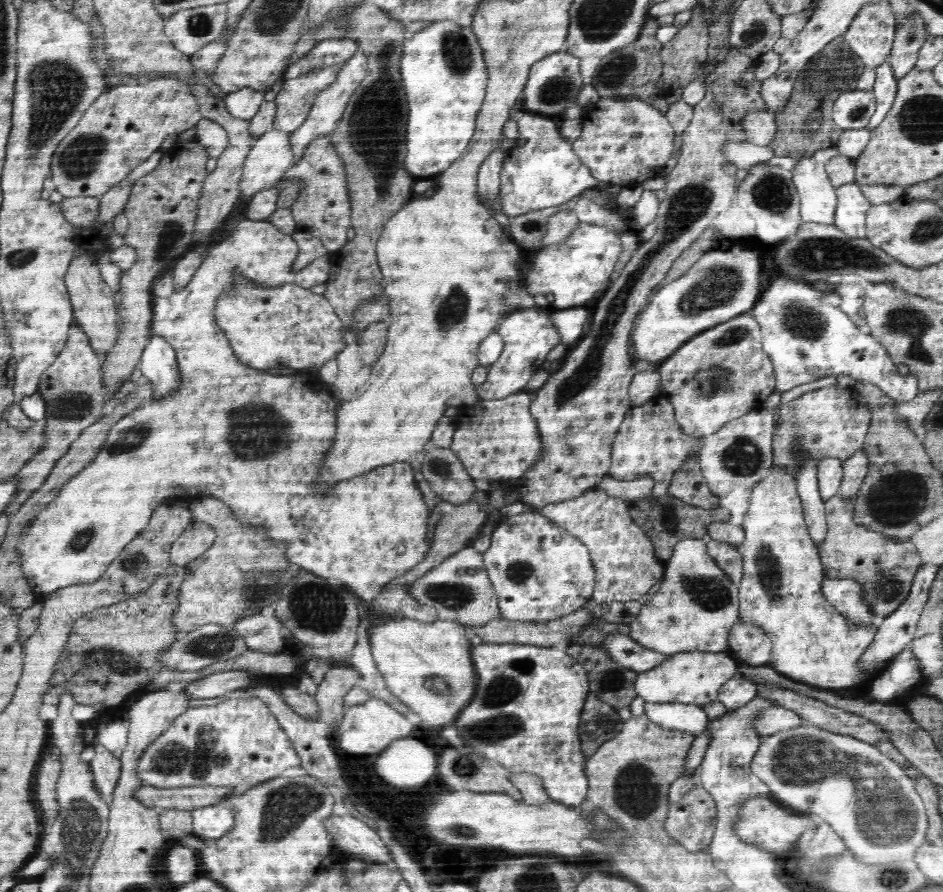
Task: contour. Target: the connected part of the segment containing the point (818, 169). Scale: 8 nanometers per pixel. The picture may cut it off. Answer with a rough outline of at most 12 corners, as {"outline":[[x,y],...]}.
{"outline":[[835,147],[799,160],[792,178],[804,223],[834,225]]}

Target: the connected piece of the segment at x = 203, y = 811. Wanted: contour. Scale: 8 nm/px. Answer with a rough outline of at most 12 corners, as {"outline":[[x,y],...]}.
{"outline":[[210,805],[192,811],[193,830],[205,839],[232,828],[231,808]]}

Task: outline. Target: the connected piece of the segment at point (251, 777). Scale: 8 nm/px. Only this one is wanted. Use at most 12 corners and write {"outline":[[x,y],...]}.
{"outline":[[260,698],[190,707],[144,749],[154,788],[270,780],[301,758]]}

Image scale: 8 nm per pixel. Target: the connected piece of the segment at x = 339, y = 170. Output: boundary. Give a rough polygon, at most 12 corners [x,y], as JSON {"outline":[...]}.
{"outline":[[332,139],[308,144],[277,182],[303,182],[297,230],[331,254],[349,240],[351,204]]}

